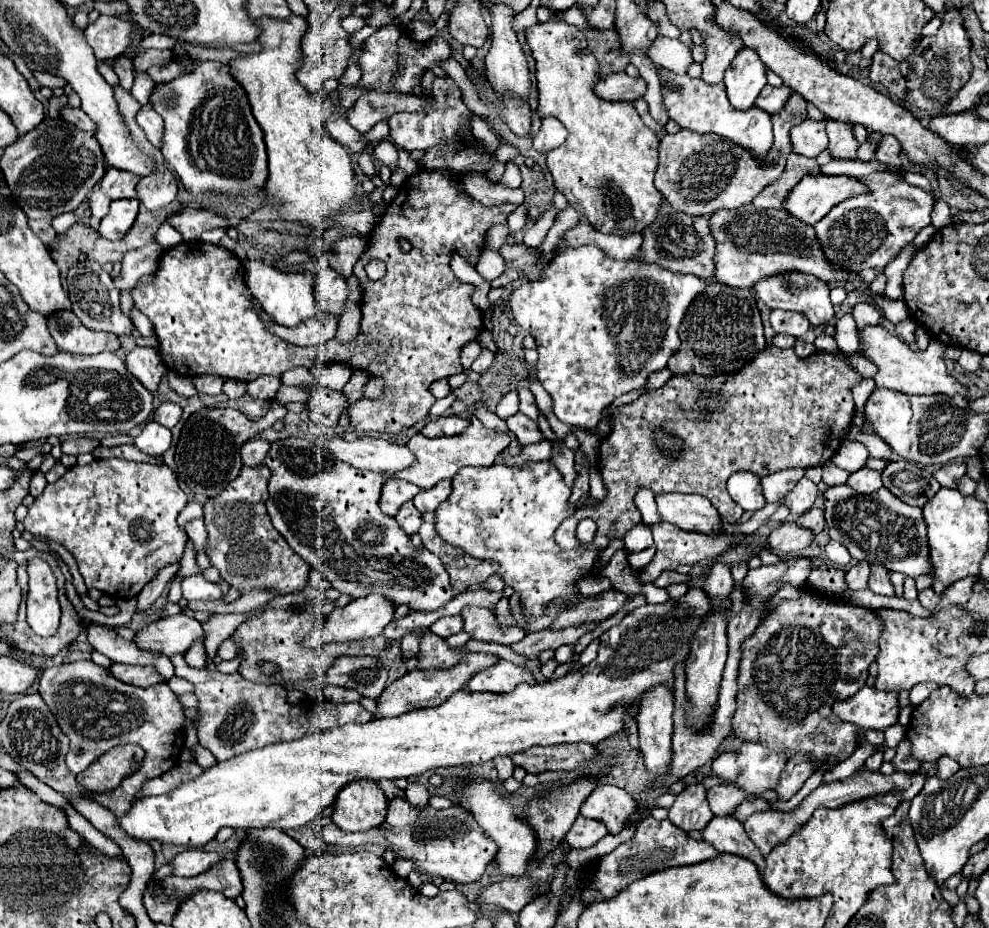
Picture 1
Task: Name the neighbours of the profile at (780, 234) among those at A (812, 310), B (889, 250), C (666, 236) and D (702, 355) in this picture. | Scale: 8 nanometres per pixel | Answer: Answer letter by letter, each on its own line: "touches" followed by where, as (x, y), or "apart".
A: touches (788, 271)
B: touches (824, 255)
C: touches (713, 254)
D: touches (730, 286)

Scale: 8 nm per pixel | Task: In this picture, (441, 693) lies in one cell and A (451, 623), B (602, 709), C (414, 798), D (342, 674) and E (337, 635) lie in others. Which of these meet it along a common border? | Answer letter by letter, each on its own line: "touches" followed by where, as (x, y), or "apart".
A: apart
B: touches (419, 708)
C: apart
D: touches (381, 692)
E: apart

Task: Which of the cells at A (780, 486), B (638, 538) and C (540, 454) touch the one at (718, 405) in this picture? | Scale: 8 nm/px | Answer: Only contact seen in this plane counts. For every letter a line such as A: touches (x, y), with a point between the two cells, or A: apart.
A: touches (783, 468)
B: touches (630, 529)
C: apart

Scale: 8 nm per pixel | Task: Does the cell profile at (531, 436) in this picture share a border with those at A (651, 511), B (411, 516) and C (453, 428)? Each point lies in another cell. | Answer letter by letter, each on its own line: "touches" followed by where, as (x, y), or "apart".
A: apart
B: apart
C: apart

